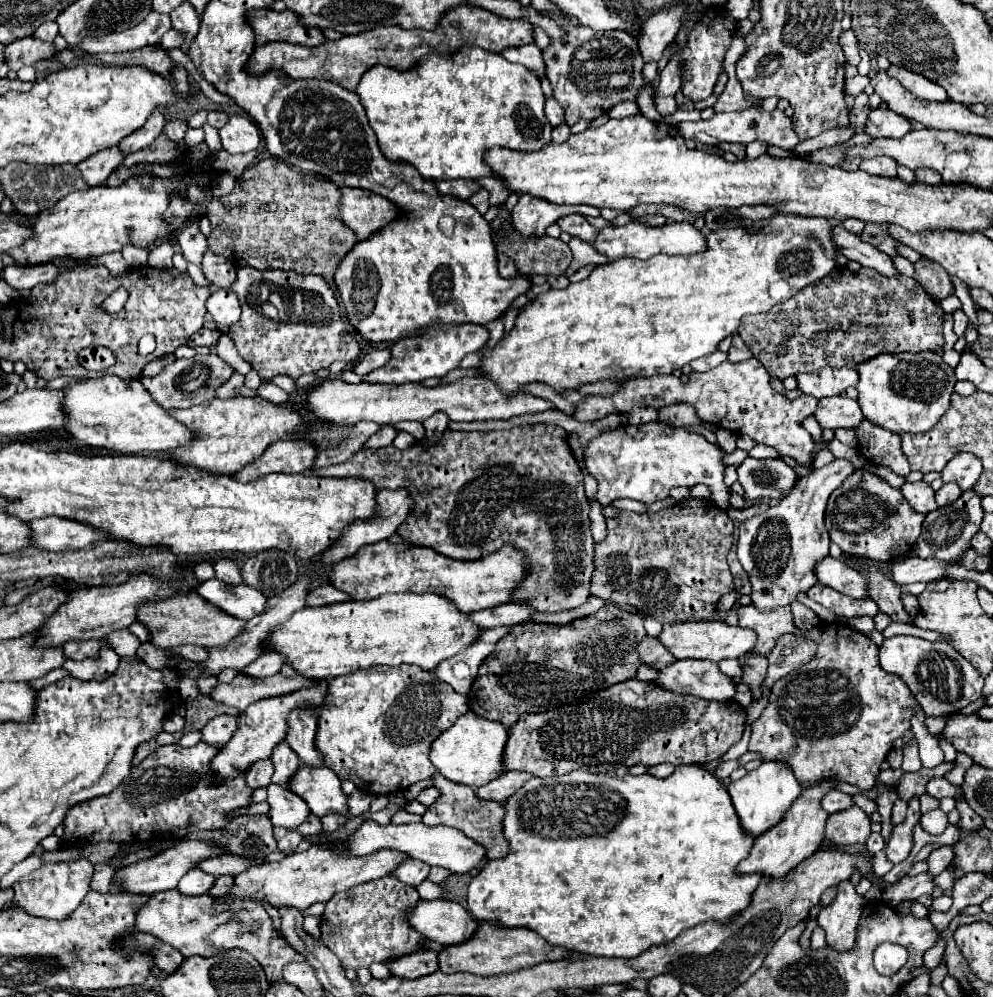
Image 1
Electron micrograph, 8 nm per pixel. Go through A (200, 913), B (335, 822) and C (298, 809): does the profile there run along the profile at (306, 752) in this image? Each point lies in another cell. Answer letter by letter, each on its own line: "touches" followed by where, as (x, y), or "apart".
A: apart
B: apart
C: apart

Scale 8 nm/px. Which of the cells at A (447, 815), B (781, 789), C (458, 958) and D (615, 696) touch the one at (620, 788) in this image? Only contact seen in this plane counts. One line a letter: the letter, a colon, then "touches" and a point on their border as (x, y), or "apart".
A: touches (503, 836)
B: touches (737, 813)
C: touches (530, 931)
D: touches (573, 771)

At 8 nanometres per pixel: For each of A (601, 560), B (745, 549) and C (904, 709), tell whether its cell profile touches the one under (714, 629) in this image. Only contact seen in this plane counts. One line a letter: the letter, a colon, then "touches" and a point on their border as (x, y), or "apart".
A: touches (688, 620)
B: apart
C: touches (751, 630)

